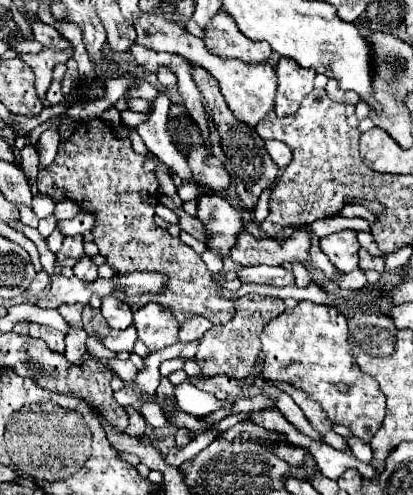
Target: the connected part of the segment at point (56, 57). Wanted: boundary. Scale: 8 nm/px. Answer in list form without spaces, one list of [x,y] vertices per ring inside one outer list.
[[[44,49],[42,53],[24,53],[20,55],[20,59],[26,65],[32,65],[32,71],[36,75],[36,93],[40,97],[40,101],[46,99],[46,91],[52,83],[52,69],[56,63],[66,63],[70,59],[70,53],[58,53],[52,49]]]

